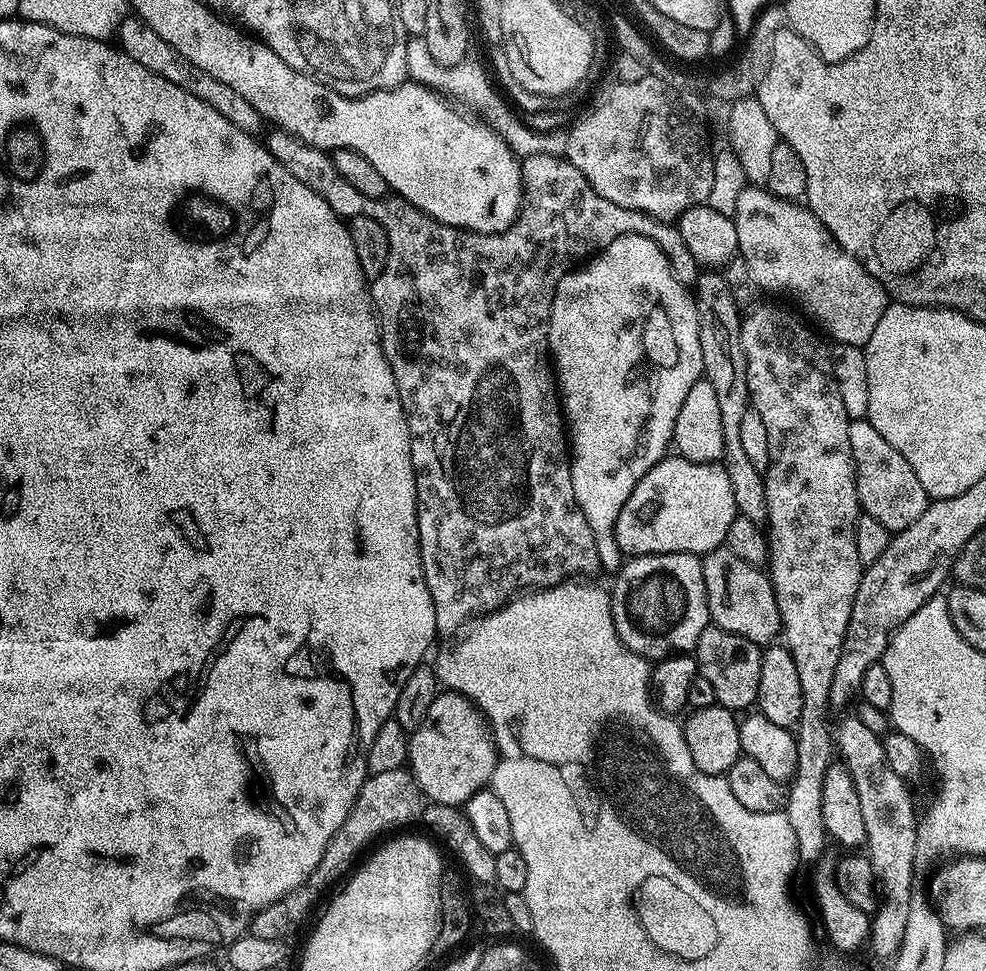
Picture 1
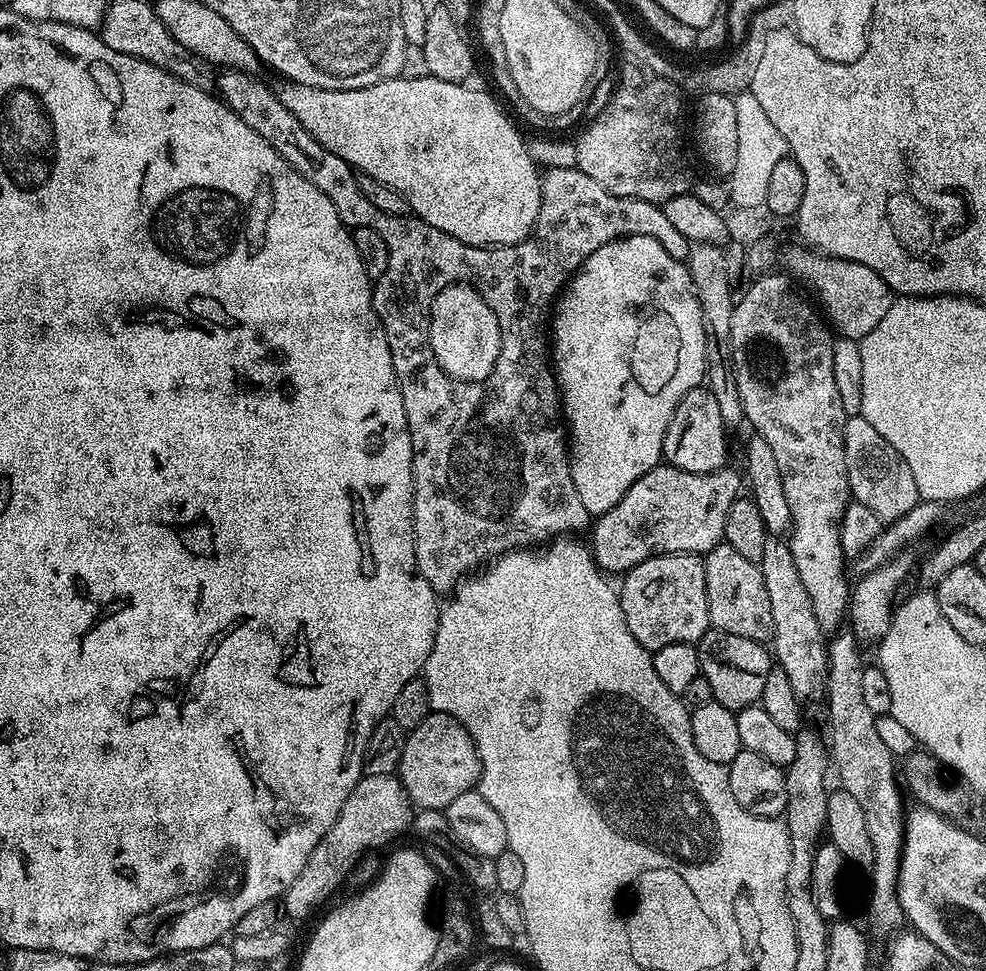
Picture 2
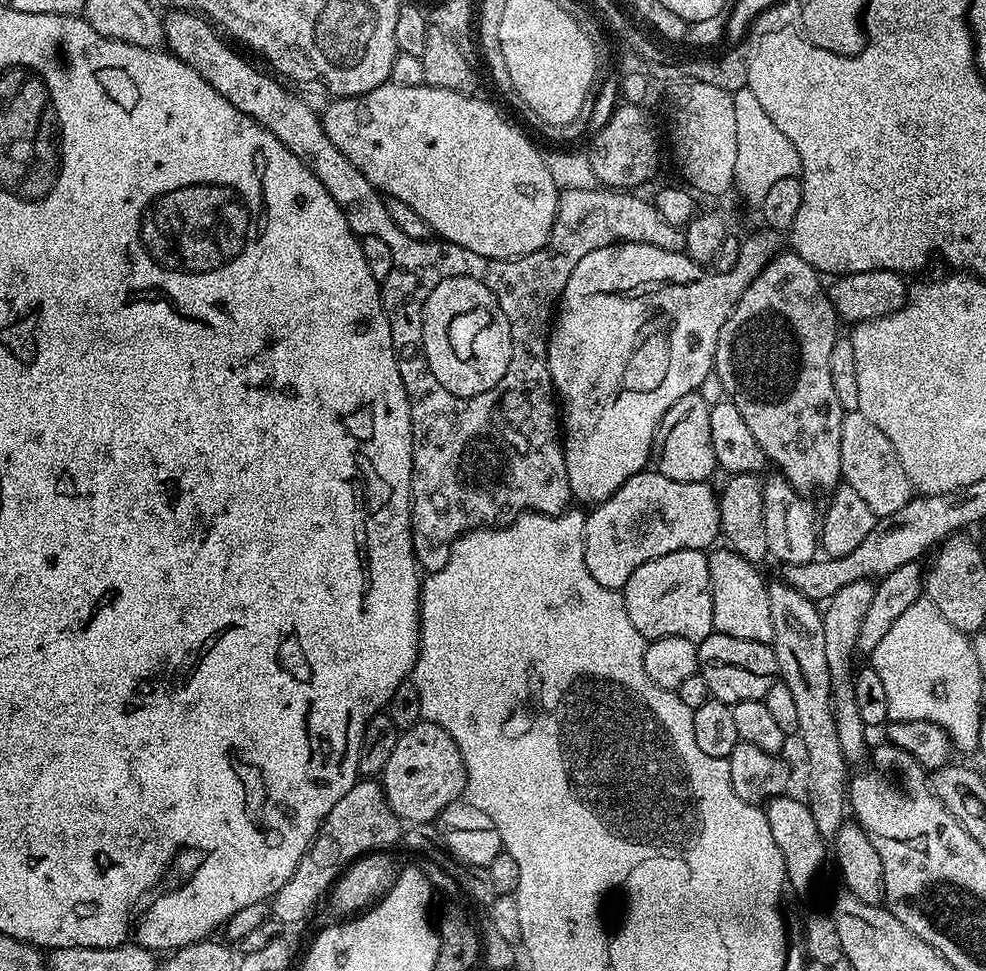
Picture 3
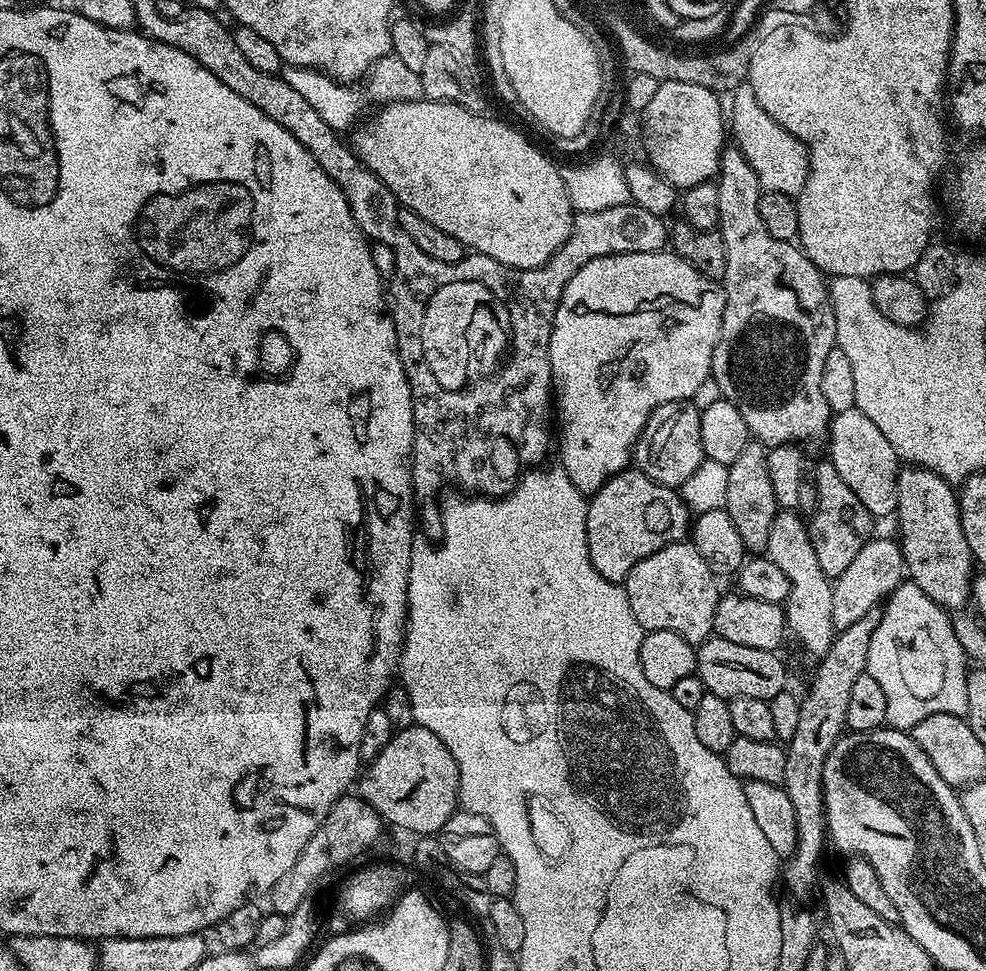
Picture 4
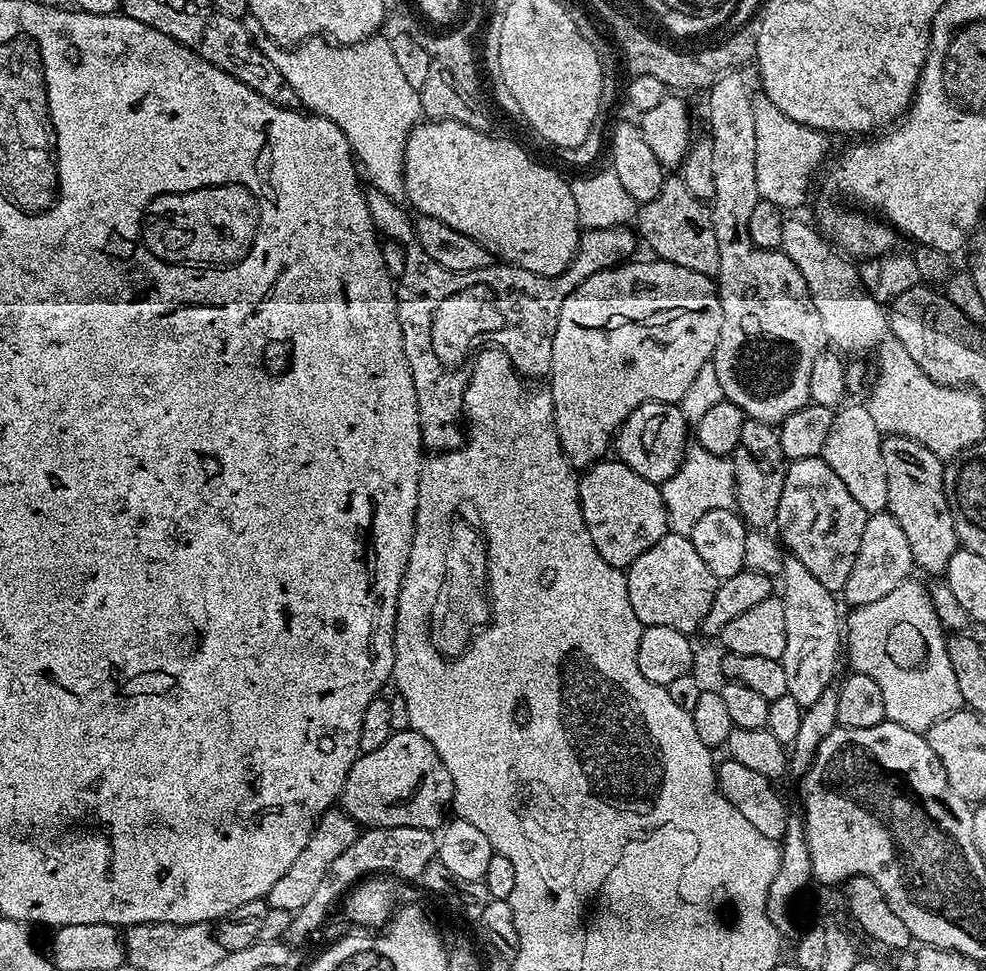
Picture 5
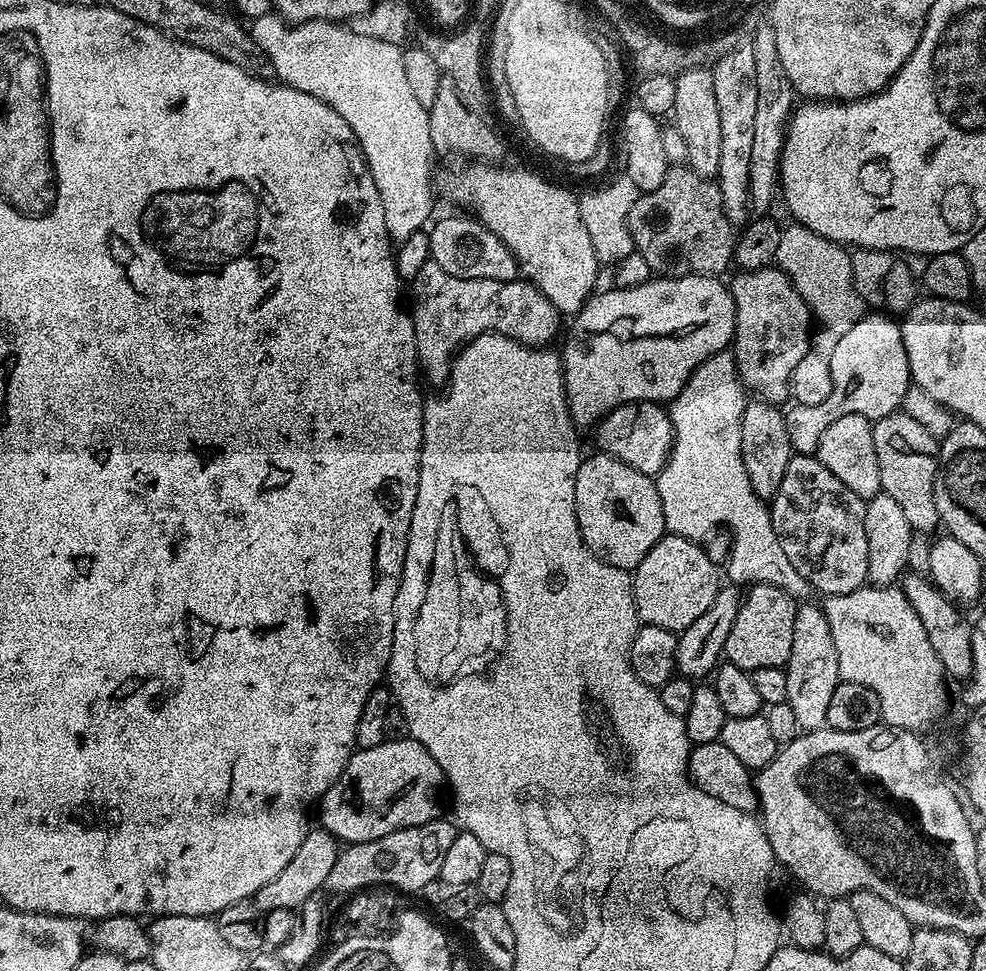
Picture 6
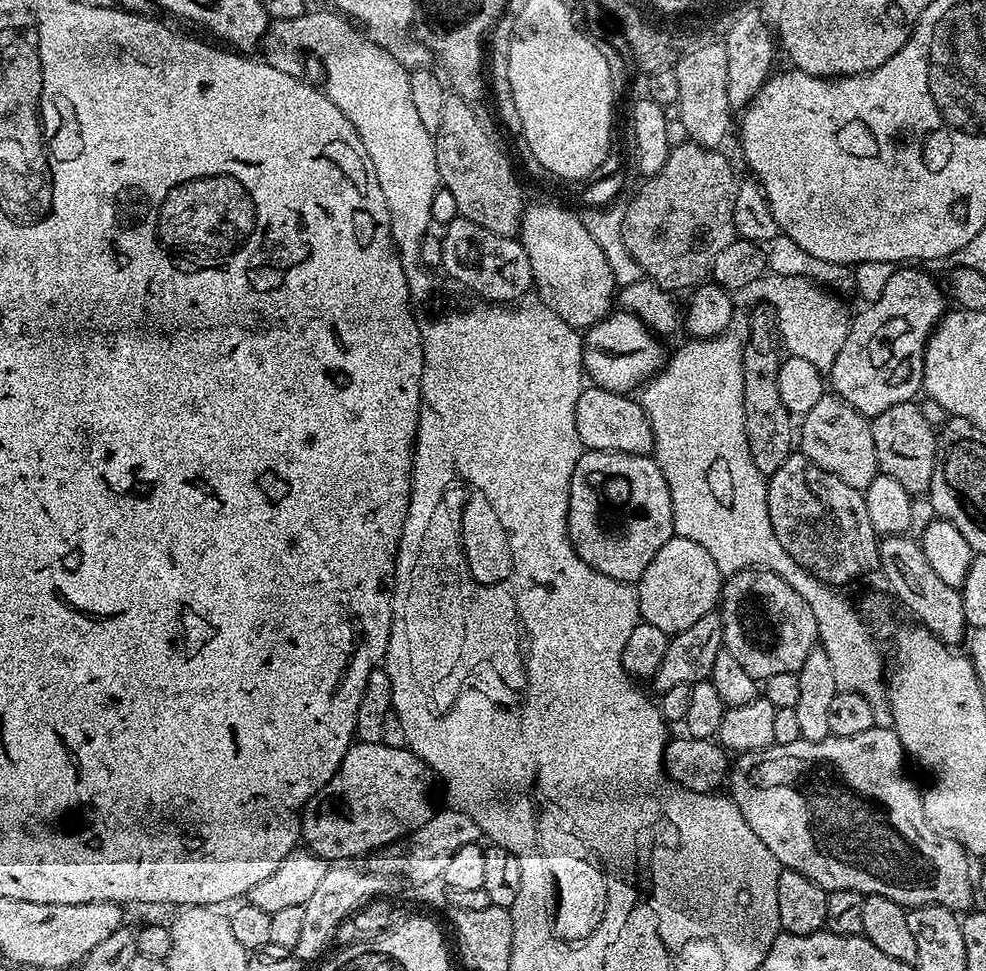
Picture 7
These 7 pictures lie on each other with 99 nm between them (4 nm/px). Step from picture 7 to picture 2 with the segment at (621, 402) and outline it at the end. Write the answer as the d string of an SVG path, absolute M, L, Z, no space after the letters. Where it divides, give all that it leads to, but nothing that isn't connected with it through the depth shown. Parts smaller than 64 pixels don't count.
M707 386L690 390L674 410L670 426L666 426L664 435L663 463L671 468L686 470L690 474L719 472L728 460L729 429L722 422L722 410L718 407L718 398Z

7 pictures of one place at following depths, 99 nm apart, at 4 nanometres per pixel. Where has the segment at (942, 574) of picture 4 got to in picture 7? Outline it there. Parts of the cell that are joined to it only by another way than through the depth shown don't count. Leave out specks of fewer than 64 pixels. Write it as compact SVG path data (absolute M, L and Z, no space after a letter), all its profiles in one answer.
M909 402L890 406L890 410L883 410L877 416L871 417L870 423L874 434L877 469L883 475L902 482L902 486L907 492L927 493L936 465L938 432L930 422L926 422L919 403Z

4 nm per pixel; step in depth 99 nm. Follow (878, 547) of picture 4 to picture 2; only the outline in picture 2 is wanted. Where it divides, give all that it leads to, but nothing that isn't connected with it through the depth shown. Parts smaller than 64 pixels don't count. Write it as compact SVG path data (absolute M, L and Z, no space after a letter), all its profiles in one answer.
M840 630L836 636L827 641L827 677L826 677L826 698L828 696L828 738L826 744L830 749L830 764L840 775L839 787L843 791L854 794L858 806L862 806L866 813L866 827L870 830L870 842L874 845L874 862L870 869L872 875L872 897L868 900L868 912L872 915L872 924L880 932L896 934L905 927L906 917L902 906L898 902L896 887L898 886L898 870L900 859L904 849L904 821L906 819L906 807L902 794L902 784L898 779L898 764L886 750L885 744L878 738L878 731L875 730L876 716L870 714L862 695L862 670L866 667L866 660L860 657L861 643L856 635L850 630Z

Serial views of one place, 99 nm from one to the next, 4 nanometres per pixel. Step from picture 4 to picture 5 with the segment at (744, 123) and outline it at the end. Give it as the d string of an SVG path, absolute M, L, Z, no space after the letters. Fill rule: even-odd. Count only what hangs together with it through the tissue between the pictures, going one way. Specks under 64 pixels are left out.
M767 97L754 106L755 173L761 199L772 202L786 212L803 204L810 178L823 162L829 148L829 133L802 126L787 118ZM761 100L761 102L760 102Z

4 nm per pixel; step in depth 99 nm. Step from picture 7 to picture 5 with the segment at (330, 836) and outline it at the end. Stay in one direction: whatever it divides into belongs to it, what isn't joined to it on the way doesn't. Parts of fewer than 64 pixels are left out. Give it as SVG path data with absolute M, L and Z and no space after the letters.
M411 730L395 732L378 750L357 756L340 791L339 807L357 825L369 828L414 826L439 829L452 808L454 778L446 770L446 762L438 758L438 750Z

